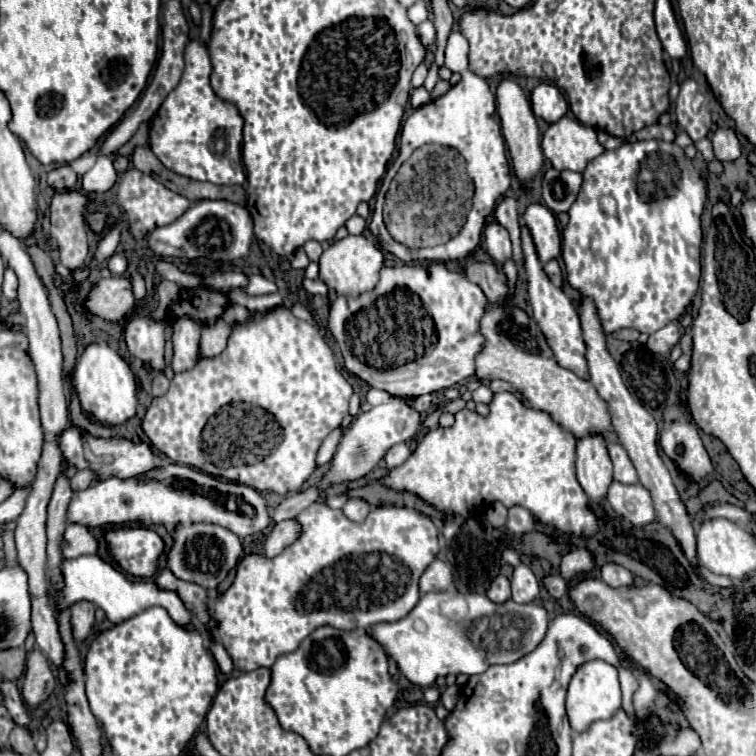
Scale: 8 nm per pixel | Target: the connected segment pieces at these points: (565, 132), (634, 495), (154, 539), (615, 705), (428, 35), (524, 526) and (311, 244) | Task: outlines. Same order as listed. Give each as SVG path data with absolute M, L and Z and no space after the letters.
M573 117L549 123L543 133L543 155L555 169L569 169L581 173L585 165L603 153L593 127L579 123Z
M613 481L609 485L607 503L611 509L631 525L649 525L655 521L655 509L649 491L643 485L621 485Z
M115 527L107 529L103 537L121 571L139 579L151 579L157 573L159 559L165 553L165 543L153 529Z
M587 661L583 663L577 673L573 675L567 691L567 717L571 723L571 729L581 733L585 731L593 721L609 719L613 713L621 709L621 689L619 689L619 677L617 669L605 661Z
M423 21L423 23L419 23L417 27L417 35L421 37L421 45L425 45L425 49L429 49L433 43L435 43L435 25L433 25L433 21Z
M511 507L509 509L507 531L511 535L517 535L517 537L525 535L525 533L533 531L533 527L535 527L535 519L533 519L533 515L527 509L523 509L523 507Z
M307 241L307 243L303 245L303 251L307 253L307 257L309 257L311 261L317 261L317 259L321 257L321 253L323 253L323 245L321 245L319 241Z

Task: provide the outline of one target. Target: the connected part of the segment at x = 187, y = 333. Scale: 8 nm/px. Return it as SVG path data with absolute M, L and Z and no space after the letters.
M179 319L173 325L173 361L171 361L171 367L175 373L193 369L193 365L197 363L199 339L201 339L201 325L193 323L191 319Z

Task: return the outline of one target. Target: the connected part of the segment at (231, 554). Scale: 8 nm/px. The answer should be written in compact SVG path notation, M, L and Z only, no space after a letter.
M209 523L175 525L171 529L171 537L175 545L167 555L167 569L171 569L175 577L183 581L193 581L205 589L215 589L243 555L241 539L221 525L209 525Z

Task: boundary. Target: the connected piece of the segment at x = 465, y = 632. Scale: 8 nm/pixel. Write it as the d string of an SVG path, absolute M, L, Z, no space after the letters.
M451 589L451 591L445 591L445 593L425 593L425 595L421 595L419 603L411 609L411 613L405 615L403 619L399 619L395 623L379 623L379 625L373 627L373 637L379 643L383 643L387 653L399 665L401 673L415 685L429 687L429 685L435 683L435 679L439 675L449 675L449 673L453 673L453 675L459 675L459 673L475 675L475 673L483 673L491 665L515 663L523 655L531 653L543 641L543 637L547 633L549 615L547 615L545 607L535 605L535 603L519 605L513 599L505 601L505 603L493 603L485 595L477 595L477 593L469 593L467 595L467 605L465 605L467 607L467 619L465 619L465 625L463 623L453 623L439 609L441 609L443 603L449 603L449 601L455 601L455 599L465 599L465 597L459 595L455 589Z

